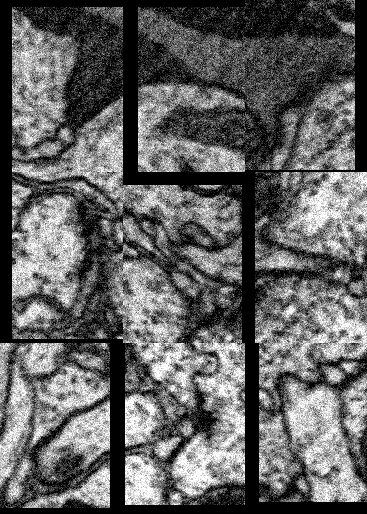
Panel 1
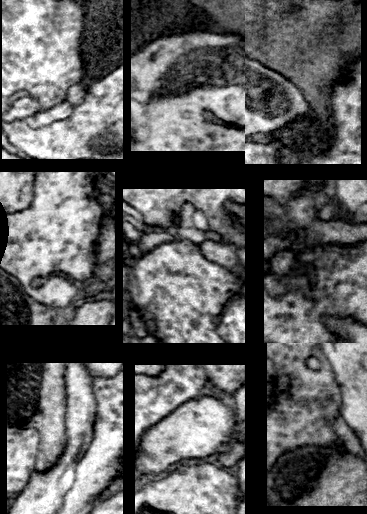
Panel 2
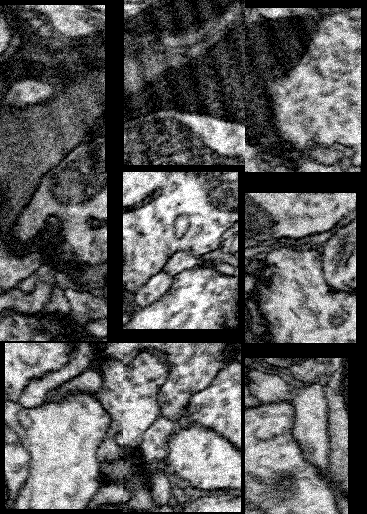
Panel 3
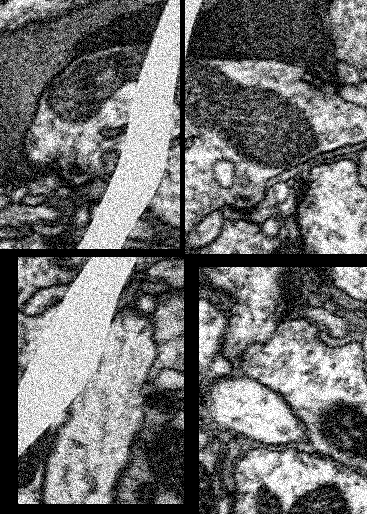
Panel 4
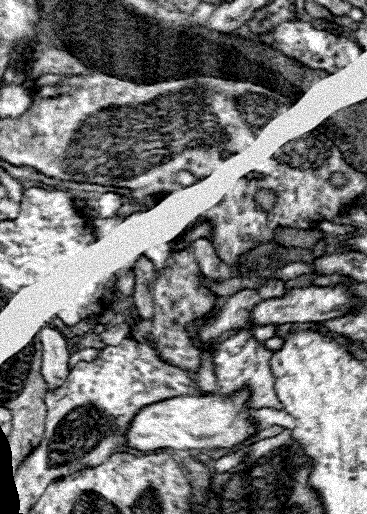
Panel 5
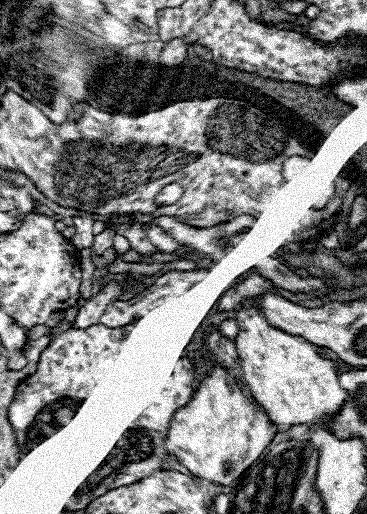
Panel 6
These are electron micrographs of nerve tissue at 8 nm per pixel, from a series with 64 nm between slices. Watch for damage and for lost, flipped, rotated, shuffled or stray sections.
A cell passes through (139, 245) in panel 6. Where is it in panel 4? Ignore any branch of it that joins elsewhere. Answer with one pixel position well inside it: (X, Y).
(206, 232)

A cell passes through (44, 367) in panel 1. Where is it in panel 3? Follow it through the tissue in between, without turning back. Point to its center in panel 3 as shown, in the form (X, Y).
(269, 388)

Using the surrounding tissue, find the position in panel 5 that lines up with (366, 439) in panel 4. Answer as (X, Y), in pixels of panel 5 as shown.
(56, 445)

